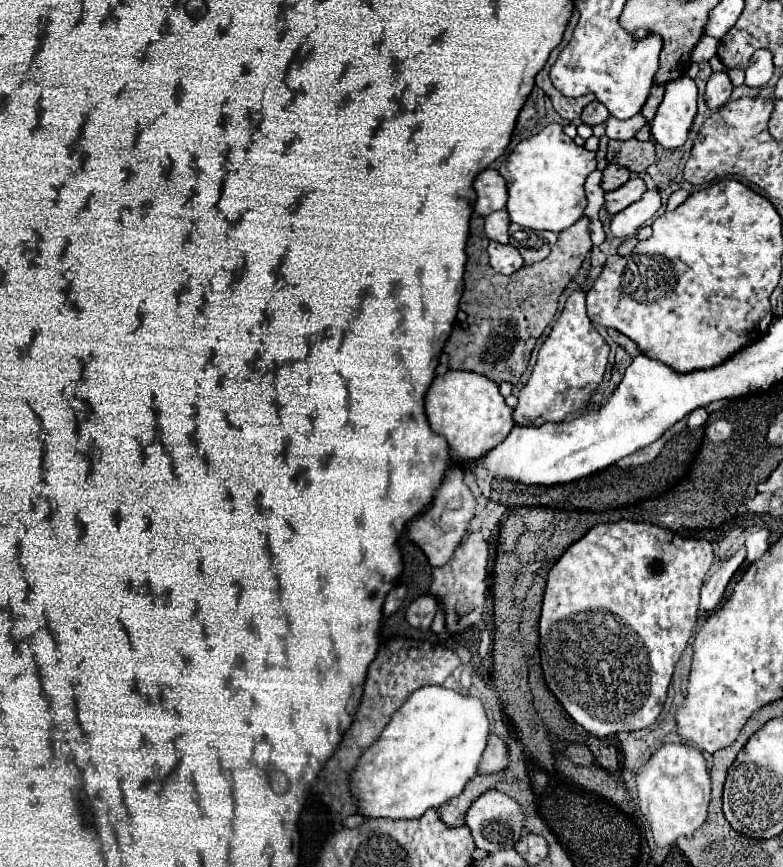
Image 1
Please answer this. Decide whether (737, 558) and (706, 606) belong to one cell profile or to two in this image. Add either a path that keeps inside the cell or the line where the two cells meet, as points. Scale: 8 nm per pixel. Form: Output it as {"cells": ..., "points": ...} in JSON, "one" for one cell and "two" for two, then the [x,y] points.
{"cells":"one","points":[[721,582]]}

